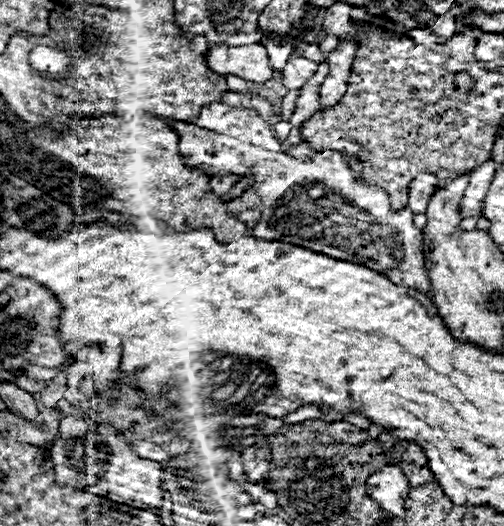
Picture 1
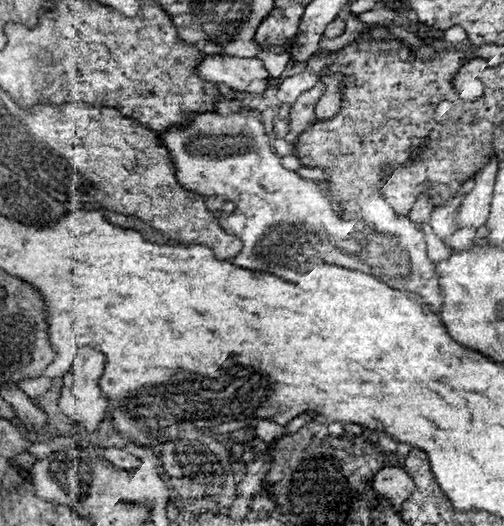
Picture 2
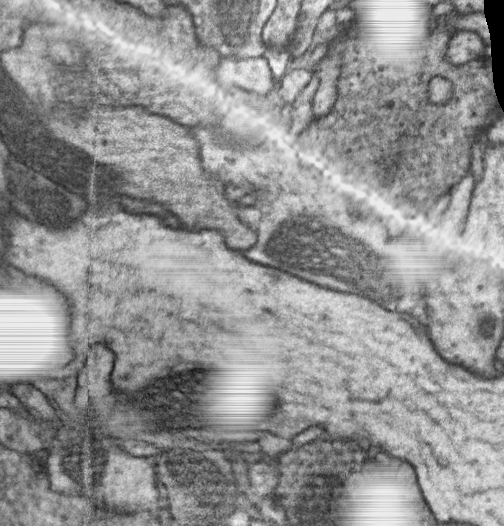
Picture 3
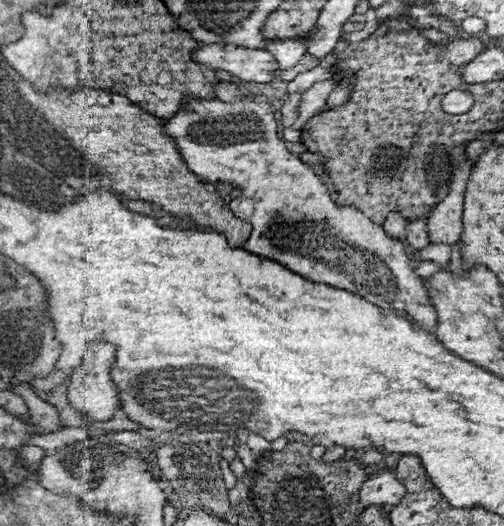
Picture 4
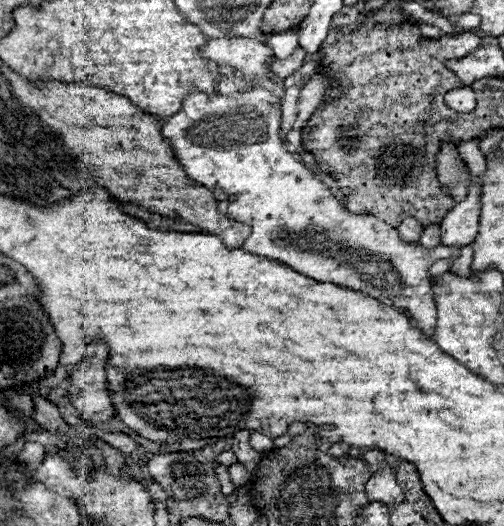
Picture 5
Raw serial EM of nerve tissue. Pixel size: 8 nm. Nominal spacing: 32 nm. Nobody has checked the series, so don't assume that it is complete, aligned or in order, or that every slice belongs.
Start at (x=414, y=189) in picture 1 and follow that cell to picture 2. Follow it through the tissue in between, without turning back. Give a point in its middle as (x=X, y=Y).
(x=422, y=210)

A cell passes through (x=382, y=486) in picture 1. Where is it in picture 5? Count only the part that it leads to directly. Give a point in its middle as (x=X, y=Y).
(x=382, y=488)

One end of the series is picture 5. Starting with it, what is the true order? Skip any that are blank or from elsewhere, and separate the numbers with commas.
5, 4, 2, 3, 1

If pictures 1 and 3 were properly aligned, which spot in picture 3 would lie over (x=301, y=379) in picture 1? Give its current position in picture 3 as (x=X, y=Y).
(x=307, y=401)

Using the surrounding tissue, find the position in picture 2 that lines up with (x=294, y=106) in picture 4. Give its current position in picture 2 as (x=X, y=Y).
(x=283, y=117)

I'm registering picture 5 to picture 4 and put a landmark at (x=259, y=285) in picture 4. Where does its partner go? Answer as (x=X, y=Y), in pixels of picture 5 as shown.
(x=258, y=283)

